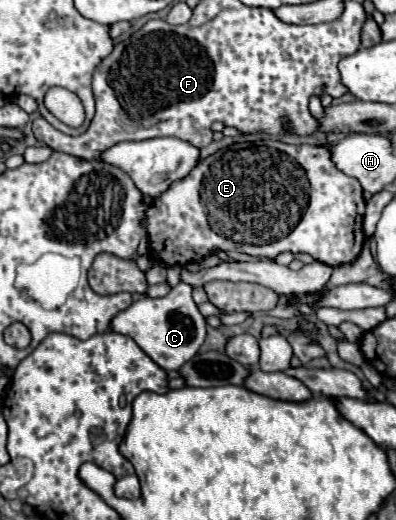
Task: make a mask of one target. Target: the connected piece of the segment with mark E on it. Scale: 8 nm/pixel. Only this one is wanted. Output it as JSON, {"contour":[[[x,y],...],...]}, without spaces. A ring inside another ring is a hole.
{"contour":[[[240,141],[234,143],[226,149],[216,151],[214,155],[210,155],[208,159],[202,159],[196,169],[182,181],[174,183],[166,193],[162,193],[160,199],[144,199],[148,201],[148,209],[146,209],[146,229],[148,229],[148,237],[150,237],[150,247],[152,247],[152,257],[160,259],[166,265],[186,265],[186,263],[194,263],[200,261],[202,257],[210,255],[212,249],[222,249],[222,251],[240,251],[240,253],[248,253],[260,259],[274,259],[278,253],[308,253],[312,255],[316,261],[326,263],[330,267],[338,267],[342,263],[354,263],[354,259],[360,255],[362,245],[364,245],[364,231],[362,231],[362,217],[364,217],[364,195],[362,195],[362,187],[354,177],[344,175],[342,171],[338,171],[334,167],[334,163],[330,159],[326,159],[326,149],[322,147],[310,147],[310,145],[286,145],[280,141],[256,141],[256,143],[248,143],[248,141]],[[268,231],[290,231],[288,235],[284,235],[282,239],[270,241],[268,243]]]}

